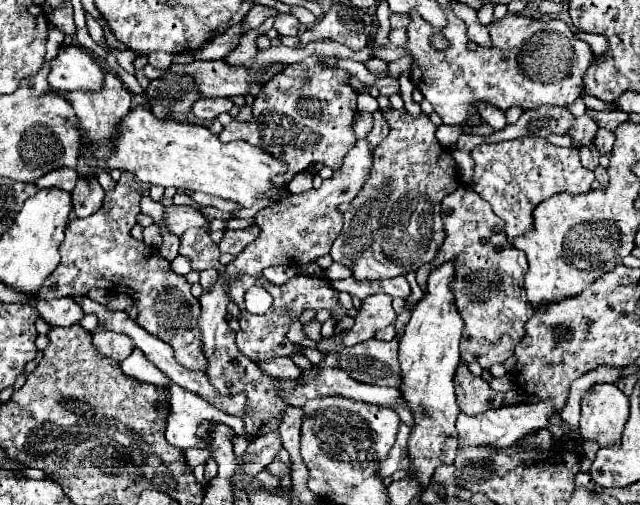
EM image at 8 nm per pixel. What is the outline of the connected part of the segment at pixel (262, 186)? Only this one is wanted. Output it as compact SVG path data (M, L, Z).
M137 106L125 116L119 128L119 140L113 156L95 160L101 170L127 170L145 184L159 184L163 188L175 186L179 190L205 192L225 200L233 200L243 208L251 208L259 196L269 196L271 204L289 196L287 184L275 186L273 178L287 172L287 164L269 152L251 146L245 140L221 142L201 124L181 124L175 120L157 120L147 106Z

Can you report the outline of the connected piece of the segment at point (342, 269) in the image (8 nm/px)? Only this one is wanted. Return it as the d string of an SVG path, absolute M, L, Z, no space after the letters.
M333 262L332 265L325 271L325 276L330 281L342 280L351 277L352 272L347 267L339 264L339 262Z

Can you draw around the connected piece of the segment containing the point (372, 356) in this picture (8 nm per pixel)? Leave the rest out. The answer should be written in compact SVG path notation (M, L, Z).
M377 338L365 340L351 348L341 350L341 364L355 380L377 386L395 386L401 388L401 366L397 358L399 340L381 342Z

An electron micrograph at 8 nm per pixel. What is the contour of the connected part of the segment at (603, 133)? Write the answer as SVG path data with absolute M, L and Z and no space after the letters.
M599 128L599 136L595 136L595 144L597 144L597 148L599 148L603 154L609 154L609 152L611 152L613 140L615 140L613 132Z

